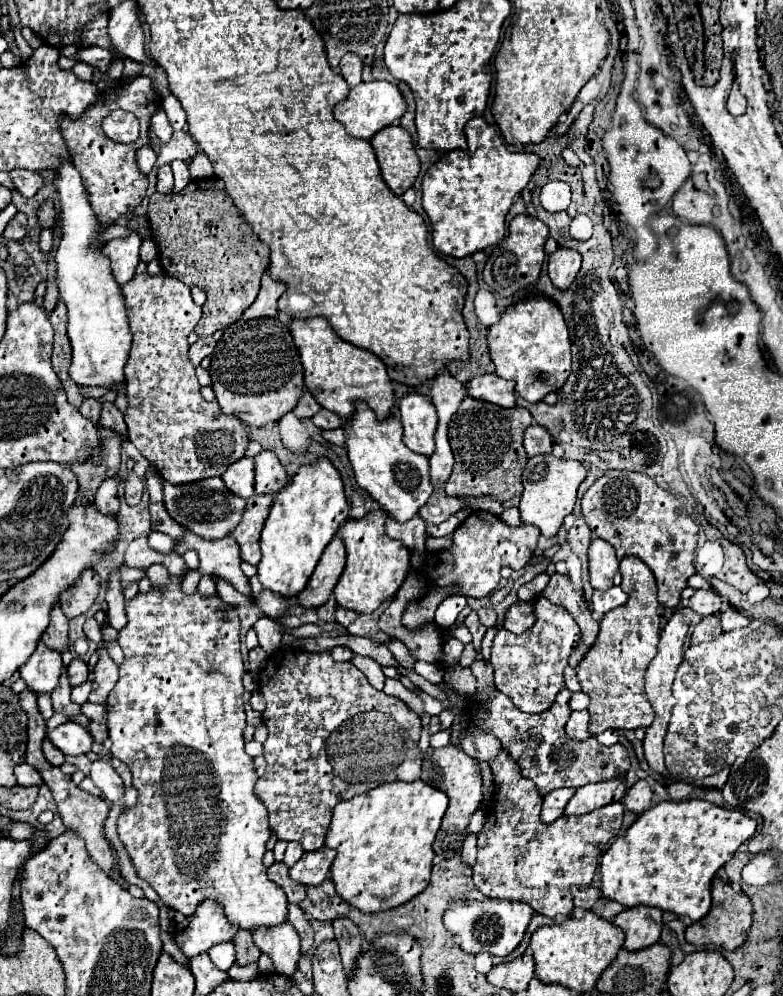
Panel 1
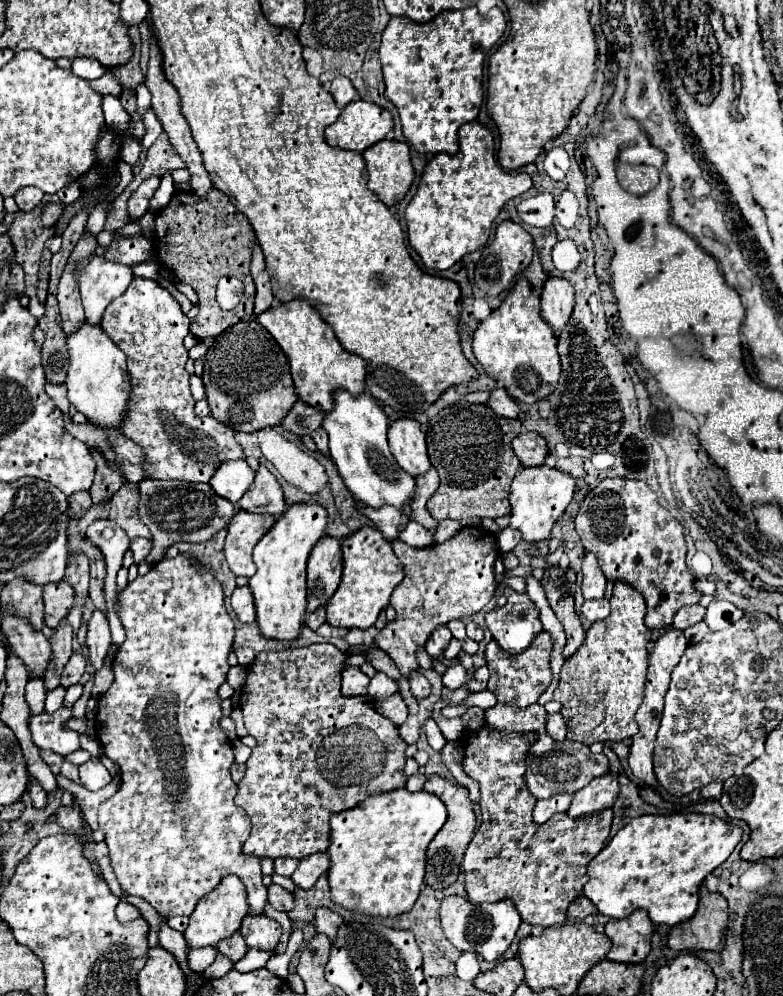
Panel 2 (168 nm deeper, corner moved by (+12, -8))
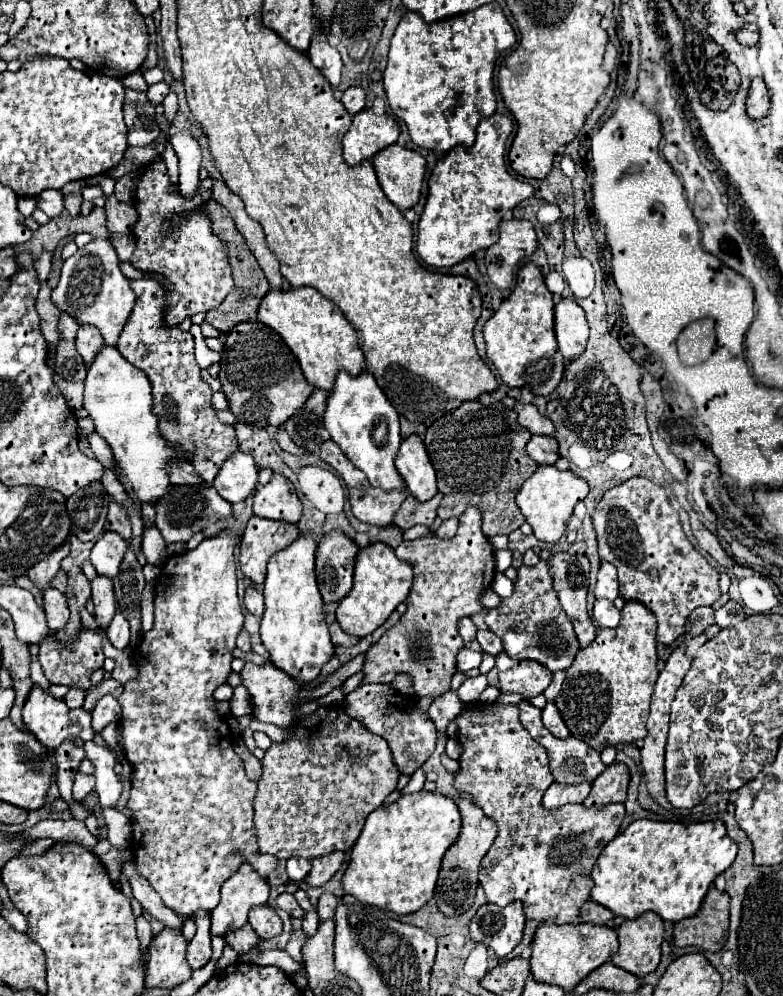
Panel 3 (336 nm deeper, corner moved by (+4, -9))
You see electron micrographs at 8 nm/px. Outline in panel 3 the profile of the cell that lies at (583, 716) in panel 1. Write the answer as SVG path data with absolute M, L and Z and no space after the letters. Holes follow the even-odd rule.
M548 703L548 705L542 709L542 721L544 721L544 725L548 727L548 731L550 731L554 737L560 737L560 739L570 737L568 727L564 725L564 721L562 721L562 717L560 717L560 713L558 713L558 709L556 709L554 703Z

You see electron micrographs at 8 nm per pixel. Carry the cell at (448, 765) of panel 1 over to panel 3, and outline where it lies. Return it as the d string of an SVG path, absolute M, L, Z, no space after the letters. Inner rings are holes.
M456 797L454 799L460 815L462 815L462 831L458 841L454 841L454 845L448 847L448 853L444 853L444 861L440 867L440 877L438 877L438 887L436 887L436 901L438 907L444 915L456 915L456 913L464 913L472 901L474 901L474 893L478 887L478 867L480 867L480 859L486 855L486 851L490 849L490 845L496 839L496 823L492 819L488 819L484 815L484 811L472 803L466 797Z

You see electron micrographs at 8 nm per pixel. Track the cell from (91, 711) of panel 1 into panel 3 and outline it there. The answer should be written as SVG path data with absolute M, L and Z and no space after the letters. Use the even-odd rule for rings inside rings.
M36 685L32 687L32 691L26 699L26 705L22 709L22 719L28 727L28 731L34 733L36 739L48 749L56 749L62 741L76 741L76 739L92 741L92 737L94 737L94 731L90 727L90 713L86 709L82 709L82 707L70 709L64 701L54 699L50 693L44 693Z

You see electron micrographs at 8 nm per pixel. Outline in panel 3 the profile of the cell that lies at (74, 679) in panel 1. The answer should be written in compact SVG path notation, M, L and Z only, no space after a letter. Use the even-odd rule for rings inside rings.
M82 627L82 633L72 647L60 647L54 639L42 641L40 643L40 657L38 657L38 661L44 669L44 675L48 677L50 683L60 683L60 685L78 687L78 689L90 687L90 675L104 665L104 659L106 657L102 653L102 641L100 641L98 633L88 631L86 627Z

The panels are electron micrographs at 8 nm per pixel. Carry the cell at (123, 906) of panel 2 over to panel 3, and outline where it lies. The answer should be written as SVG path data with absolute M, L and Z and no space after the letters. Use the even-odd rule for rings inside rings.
M140 915L140 917L136 917L136 927L138 927L138 937L140 937L140 941L142 941L142 949L144 949L144 953L146 953L148 943L150 943L150 939L152 939L150 923L144 919L144 915Z

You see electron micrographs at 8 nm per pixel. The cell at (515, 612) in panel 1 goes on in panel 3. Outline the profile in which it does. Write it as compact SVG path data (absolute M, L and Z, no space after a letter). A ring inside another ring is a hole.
M540 561L534 567L522 565L518 569L518 581L514 583L514 593L508 599L504 599L496 609L490 609L486 613L486 625L488 625L488 629L492 633L496 633L502 639L504 651L510 657L514 657L514 659L534 659L534 661L546 665L550 671L568 669L572 665L576 653L580 651L576 635L574 635L574 629L572 629L572 623L568 621L566 613L562 611L562 607L558 603L558 597L556 597L556 593L552 589L552 579L550 579L546 561Z

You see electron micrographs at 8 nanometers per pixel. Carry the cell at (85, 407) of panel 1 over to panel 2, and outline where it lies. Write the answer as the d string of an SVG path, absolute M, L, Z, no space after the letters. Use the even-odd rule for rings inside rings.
M92 450L92 456L96 460L96 478L94 478L94 484L90 488L90 494L92 494L94 504L106 504L120 490L122 478L114 468L110 468L106 464L106 460L100 452Z

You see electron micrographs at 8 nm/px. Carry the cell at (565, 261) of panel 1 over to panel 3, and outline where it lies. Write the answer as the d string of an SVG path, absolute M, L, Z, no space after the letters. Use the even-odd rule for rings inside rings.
M562 297L554 307L554 323L560 353L566 357L566 361L578 357L588 339L588 321L584 309L574 299Z

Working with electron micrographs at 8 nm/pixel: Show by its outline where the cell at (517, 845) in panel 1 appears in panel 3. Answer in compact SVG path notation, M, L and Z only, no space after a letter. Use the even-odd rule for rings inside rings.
M476 703L458 715L458 741L462 745L460 773L454 777L454 787L462 793L472 793L474 803L494 819L498 825L498 837L494 839L490 851L480 863L480 885L486 893L486 901L494 905L508 905L512 901L524 903L524 915L540 923L572 923L576 921L582 903L590 897L592 877L590 871L602 853L602 849L620 833L624 819L624 805L612 803L604 807L584 807L584 805L564 805L554 811L542 807L544 791L554 783L548 769L546 749L528 737L528 731L520 725L516 705L484 705Z

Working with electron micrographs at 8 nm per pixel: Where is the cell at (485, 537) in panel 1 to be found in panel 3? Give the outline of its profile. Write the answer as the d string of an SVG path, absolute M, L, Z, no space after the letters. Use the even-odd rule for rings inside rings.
M468 509L460 517L458 533L452 539L438 539L436 535L420 537L414 541L402 541L396 547L396 555L402 561L412 563L414 569L414 585L406 597L406 613L400 617L400 621L390 627L366 653L366 663L364 663L364 683L390 683L394 673L408 673L412 675L414 681L414 691L416 695L440 695L450 689L450 677L456 671L456 653L464 645L462 637L458 633L458 619L476 615L484 609L480 603L482 593L492 587L494 573L496 573L496 561L494 561L494 549L484 537L480 529L480 511L478 509Z

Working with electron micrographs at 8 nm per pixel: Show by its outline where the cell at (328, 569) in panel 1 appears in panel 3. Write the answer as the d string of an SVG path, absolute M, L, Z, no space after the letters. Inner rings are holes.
M330 531L316 549L316 577L324 603L340 601L352 589L358 545L342 531Z

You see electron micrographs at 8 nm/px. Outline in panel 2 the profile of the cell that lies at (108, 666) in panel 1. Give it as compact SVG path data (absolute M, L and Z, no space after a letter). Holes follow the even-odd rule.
M94 610L94 614L88 620L86 646L88 646L88 660L94 664L94 668L102 668L104 656L110 648L110 628L106 614L100 610Z

